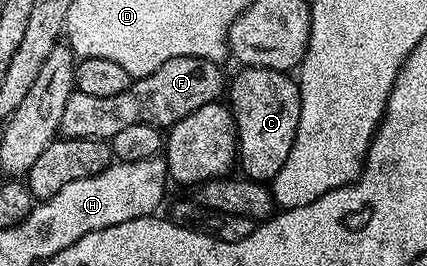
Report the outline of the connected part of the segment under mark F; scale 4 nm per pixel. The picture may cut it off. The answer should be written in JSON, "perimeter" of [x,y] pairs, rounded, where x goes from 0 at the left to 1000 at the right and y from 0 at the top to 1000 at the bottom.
{"perimeter":[[[417,211],[407,226],[389,226],[379,256],[363,263],[351,286],[316,297],[307,323],[276,361],[206,361],[178,338],[164,376],[155,376],[155,406],[145,421],[138,500],[152,519],[232,519],[260,526],[286,481],[304,481],[304,466],[351,466],[377,481],[398,481],[426,436],[445,436],[473,391],[508,380],[527,350],[529,293],[518,237],[473,226],[454,211]]]}

